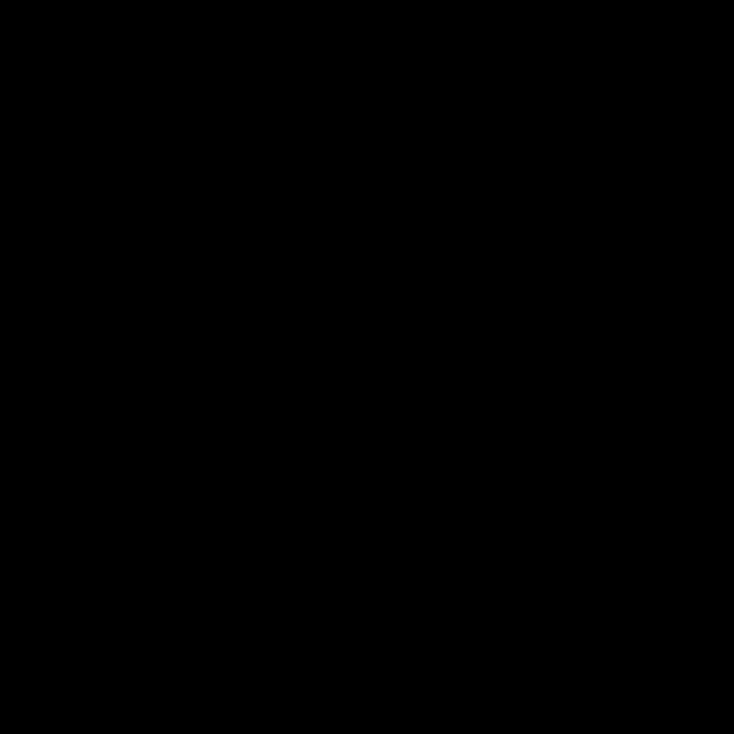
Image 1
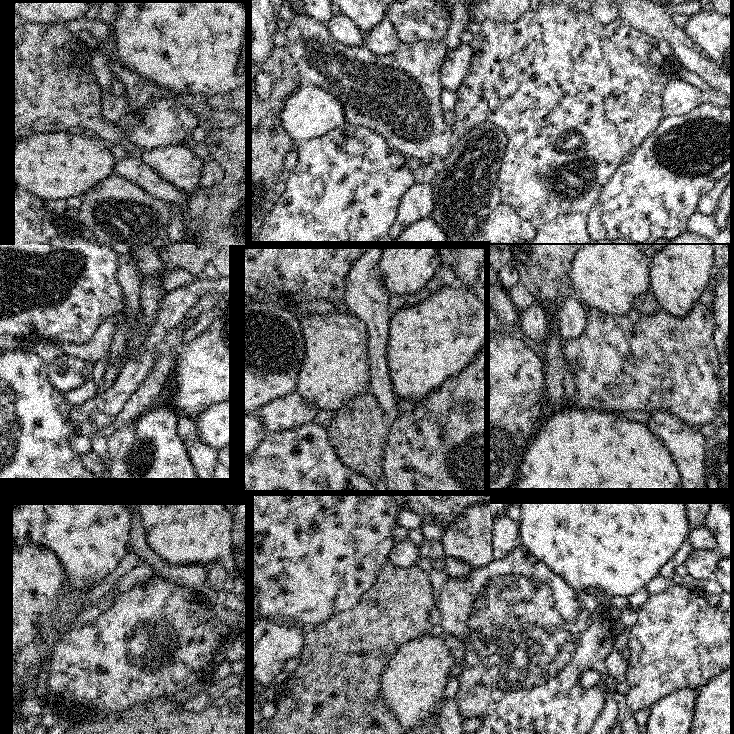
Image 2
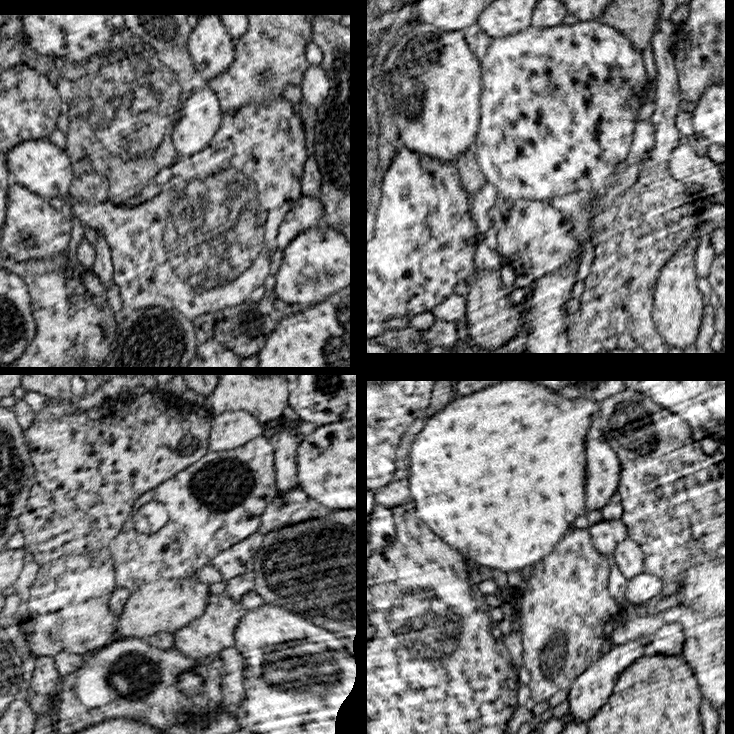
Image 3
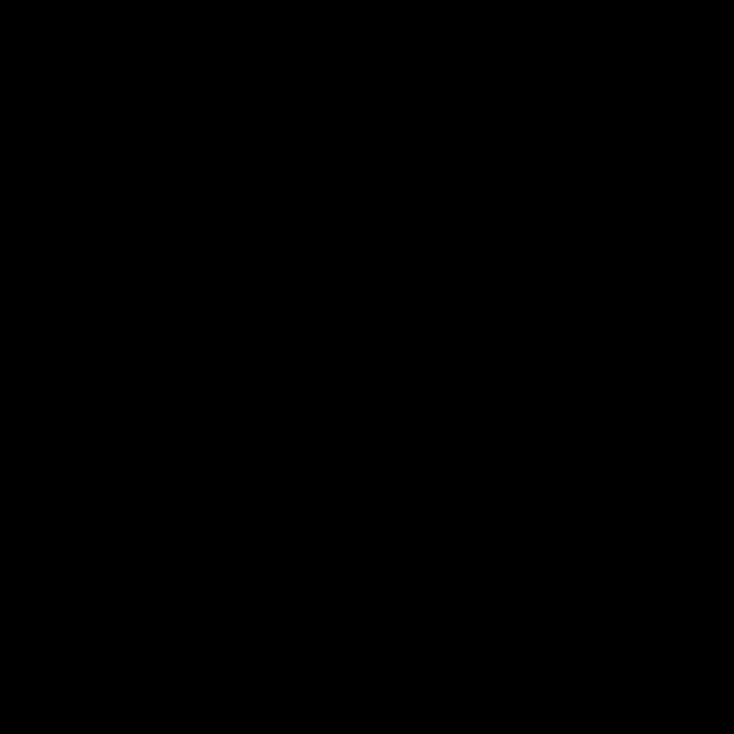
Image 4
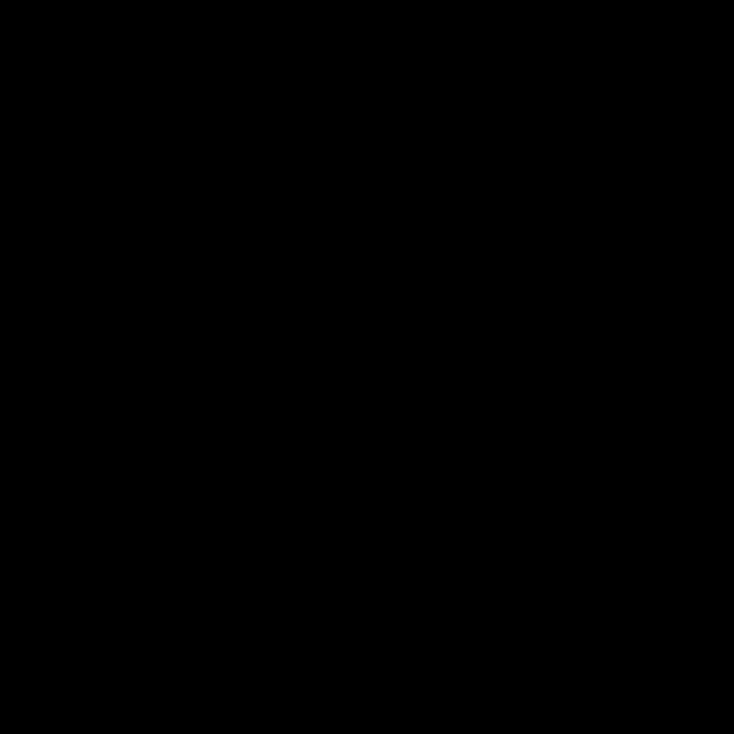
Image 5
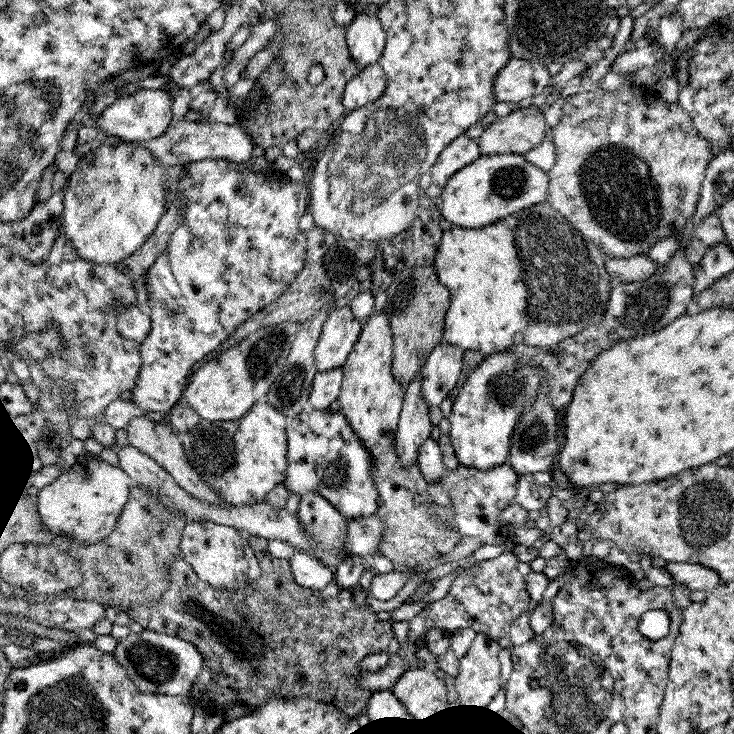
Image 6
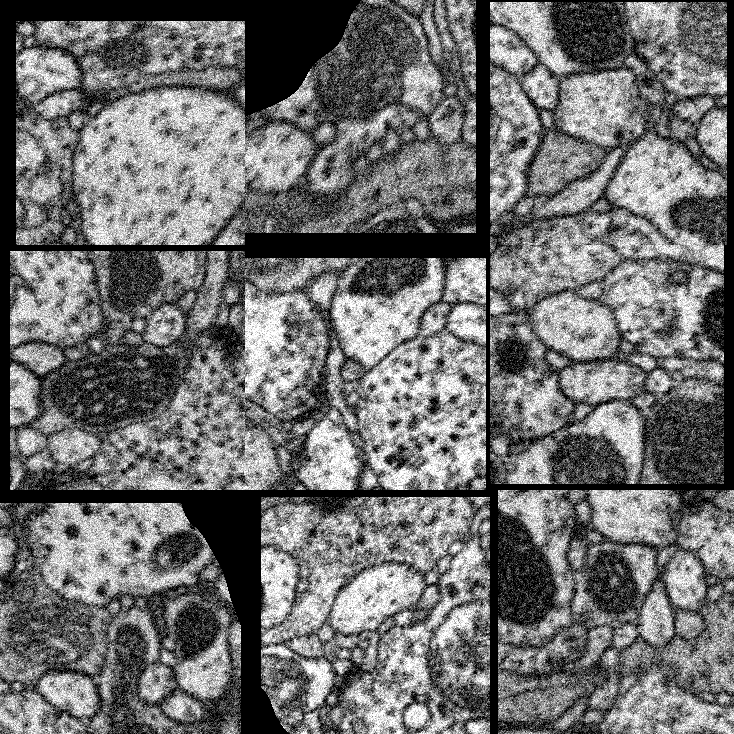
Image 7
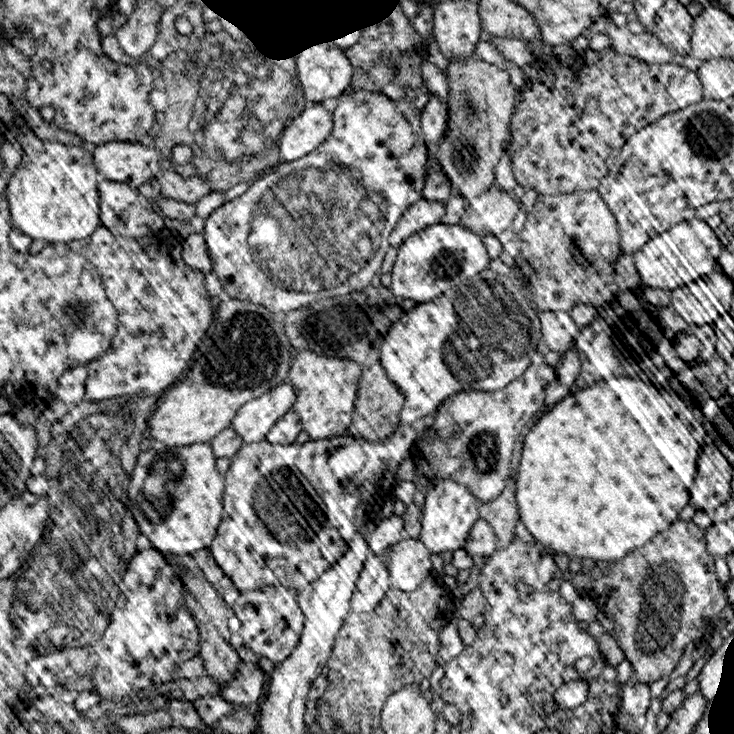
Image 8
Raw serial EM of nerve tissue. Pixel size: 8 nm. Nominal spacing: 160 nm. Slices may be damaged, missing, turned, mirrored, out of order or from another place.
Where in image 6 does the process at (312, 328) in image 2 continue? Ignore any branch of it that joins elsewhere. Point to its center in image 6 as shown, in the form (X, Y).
(416, 529)

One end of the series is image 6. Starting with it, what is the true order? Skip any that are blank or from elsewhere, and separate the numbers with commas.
6, 8, 3, 7, 2

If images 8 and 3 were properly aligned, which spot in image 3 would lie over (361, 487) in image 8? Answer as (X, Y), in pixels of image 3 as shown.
(628, 78)

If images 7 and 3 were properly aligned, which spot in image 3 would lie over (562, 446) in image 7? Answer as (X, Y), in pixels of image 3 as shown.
(253, 680)

